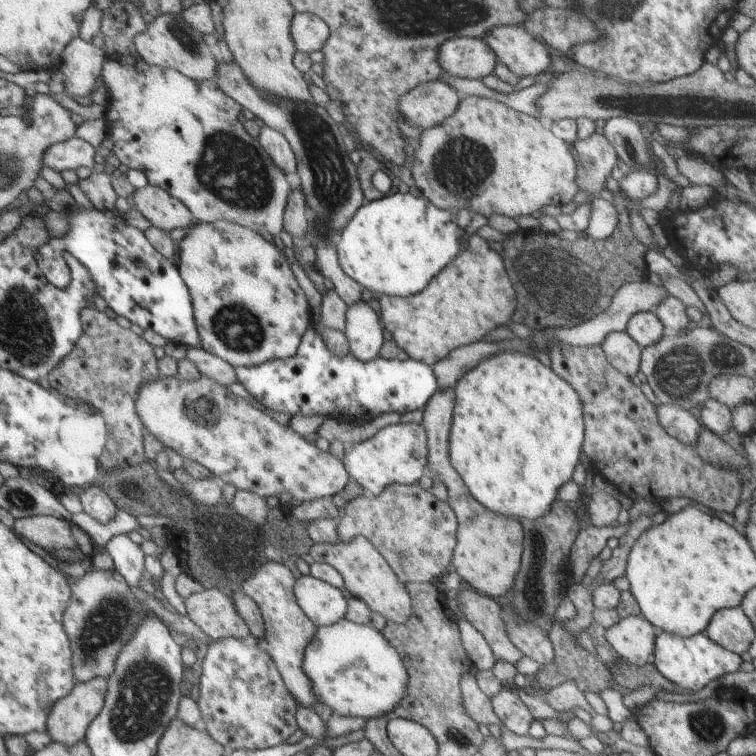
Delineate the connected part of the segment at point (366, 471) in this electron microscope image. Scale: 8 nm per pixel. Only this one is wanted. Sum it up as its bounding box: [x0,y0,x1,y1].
[342,422,428,496]

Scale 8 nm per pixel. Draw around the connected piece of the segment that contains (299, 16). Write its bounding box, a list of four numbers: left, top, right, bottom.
[290,13,331,54]

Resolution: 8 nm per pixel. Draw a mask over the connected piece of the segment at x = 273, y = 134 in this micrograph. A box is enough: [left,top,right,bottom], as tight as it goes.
[258,125,297,174]

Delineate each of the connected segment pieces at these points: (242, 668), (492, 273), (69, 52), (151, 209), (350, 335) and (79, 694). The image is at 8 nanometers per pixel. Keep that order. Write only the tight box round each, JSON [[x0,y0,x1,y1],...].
[[198,637,299,751],[379,234,516,365],[60,38,108,98],[133,183,195,232],[345,300,385,363],[47,677,107,747]]

